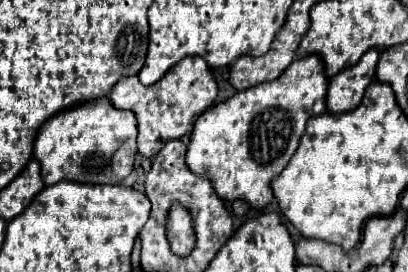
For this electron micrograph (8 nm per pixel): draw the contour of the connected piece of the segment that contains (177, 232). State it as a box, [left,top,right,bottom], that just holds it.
[167,203,195,256]

